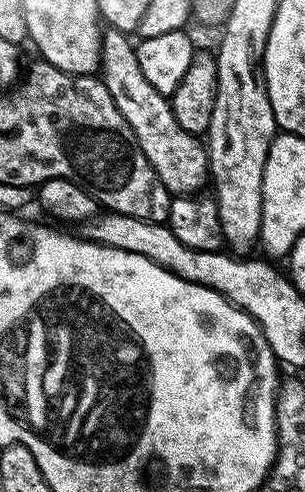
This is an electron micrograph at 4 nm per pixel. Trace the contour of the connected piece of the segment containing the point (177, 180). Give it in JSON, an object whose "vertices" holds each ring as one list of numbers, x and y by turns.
{"vertices":[[106,27,102,31,99,79,107,86,107,94,111,94,119,114,123,114,123,118,127,118,127,126,131,126,131,130,139,142,139,150,143,150,147,162,151,162,159,182,163,182,165,189,173,196,192,196,200,193,204,189,201,187,210,179,209,154,206,145,198,137,187,134,187,130,183,130,183,126,179,126,179,122,175,122,170,97,159,94,159,90,155,90,155,86,151,86,151,82,147,82,147,77,139,67,134,41,129,40,132,39,126,33,120,32,118,28]]}

